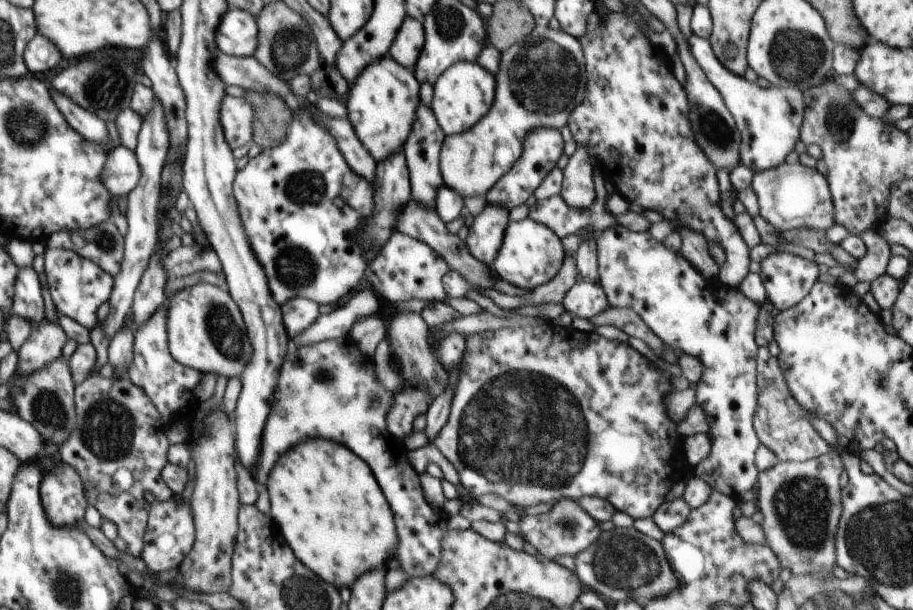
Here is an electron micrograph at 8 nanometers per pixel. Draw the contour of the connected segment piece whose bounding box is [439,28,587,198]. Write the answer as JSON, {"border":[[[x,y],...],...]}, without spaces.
{"border":[[[535,28],[526,38],[501,51],[499,71],[496,81],[495,101],[486,114],[470,130],[460,134],[445,136],[440,154],[439,167],[444,185],[460,196],[485,196],[520,158],[526,137],[534,129],[550,127],[561,129],[567,125],[574,107],[584,100],[586,90],[586,65],[581,44],[577,38],[562,30]]]}

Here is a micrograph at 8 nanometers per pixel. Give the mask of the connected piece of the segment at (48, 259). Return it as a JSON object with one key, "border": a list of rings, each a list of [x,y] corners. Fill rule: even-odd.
{"border":[[[46,248],[44,256],[47,286],[57,312],[76,320],[90,331],[96,328],[100,317],[96,316],[96,312],[99,312],[100,304],[112,297],[113,286],[116,284],[114,276],[102,270],[97,263],[79,255],[77,251]]]}

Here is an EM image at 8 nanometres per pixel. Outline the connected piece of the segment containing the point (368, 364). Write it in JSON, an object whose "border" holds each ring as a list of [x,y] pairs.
{"border":[[[350,337],[302,345],[298,348],[290,345],[279,372],[274,402],[271,402],[270,414],[262,431],[260,452],[253,477],[260,488],[266,486],[276,460],[292,446],[304,442],[306,438],[326,438],[350,448],[372,469],[394,513],[395,532],[399,543],[395,547],[393,558],[400,562],[400,570],[408,576],[422,577],[432,575],[439,565],[442,539],[448,530],[446,525],[448,515],[444,510],[435,511],[428,504],[422,490],[420,475],[409,461],[409,451],[402,445],[402,441],[388,430],[387,414],[393,401],[393,394],[376,379],[373,357],[363,353]]]}

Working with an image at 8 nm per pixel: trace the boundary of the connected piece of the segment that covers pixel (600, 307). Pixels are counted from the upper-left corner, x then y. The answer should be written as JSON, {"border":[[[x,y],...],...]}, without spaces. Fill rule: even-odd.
{"border":[[[583,279],[577,282],[563,298],[563,307],[573,317],[589,321],[610,306],[604,289],[598,282]]]}

